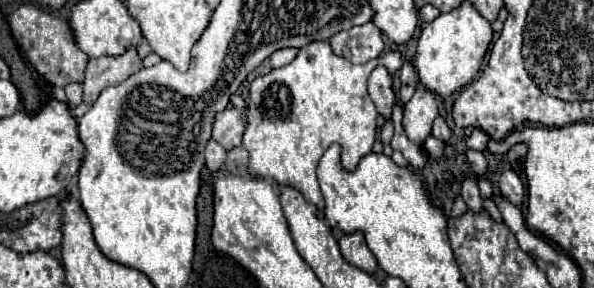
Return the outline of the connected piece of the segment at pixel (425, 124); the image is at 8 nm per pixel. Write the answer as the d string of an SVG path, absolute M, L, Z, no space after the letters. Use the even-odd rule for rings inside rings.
M417 86L413 98L403 106L403 128L407 138L415 144L421 144L431 134L431 124L437 114L437 96L431 90Z

